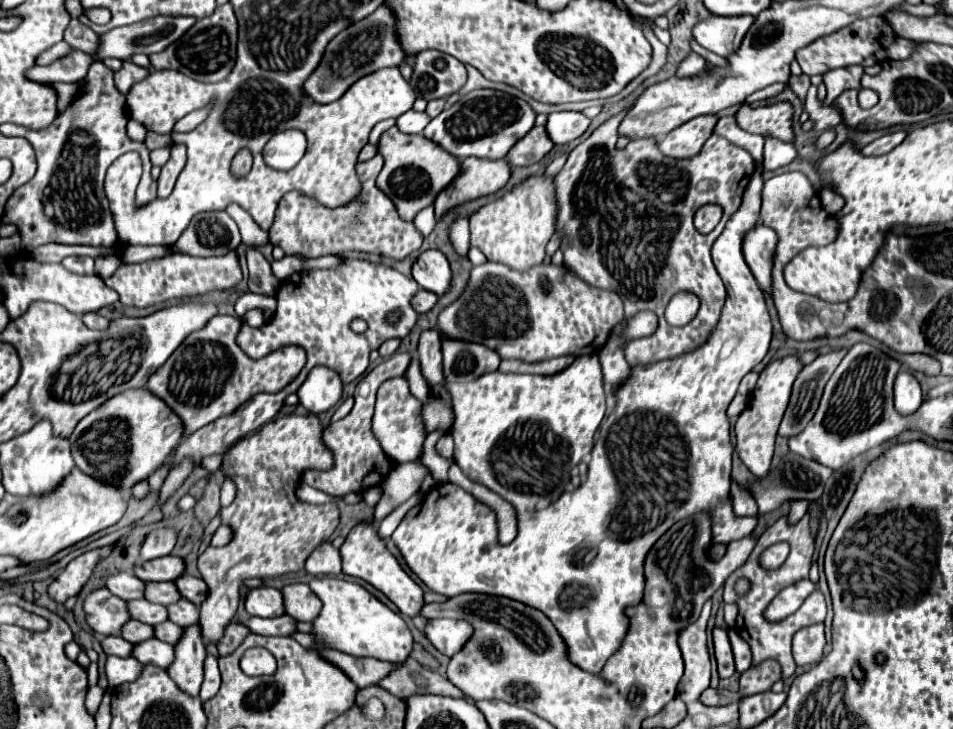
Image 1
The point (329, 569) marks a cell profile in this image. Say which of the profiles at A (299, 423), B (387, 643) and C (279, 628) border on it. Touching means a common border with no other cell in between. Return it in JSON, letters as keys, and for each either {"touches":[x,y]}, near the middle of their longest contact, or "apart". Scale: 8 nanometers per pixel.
{"A":{"touches":[312,553]},"B":{"touches":[323,576]},"C":"apart"}

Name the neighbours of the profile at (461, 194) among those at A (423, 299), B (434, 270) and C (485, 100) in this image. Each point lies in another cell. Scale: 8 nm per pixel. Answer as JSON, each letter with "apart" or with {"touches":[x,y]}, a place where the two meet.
{"A":"apart","B":"apart","C":{"touches":[483,157]}}

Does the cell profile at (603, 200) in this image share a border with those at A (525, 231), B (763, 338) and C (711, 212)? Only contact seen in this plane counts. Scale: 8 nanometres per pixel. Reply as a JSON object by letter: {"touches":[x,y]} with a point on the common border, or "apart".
{"A":{"touches":[556,203]},"B":{"touches":[721,281]},"C":{"touches":[714,227]}}

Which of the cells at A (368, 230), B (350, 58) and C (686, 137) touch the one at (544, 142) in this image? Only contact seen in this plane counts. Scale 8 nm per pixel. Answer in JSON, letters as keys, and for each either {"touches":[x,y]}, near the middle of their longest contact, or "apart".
{"A":"apart","B":"apart","C":"apart"}

